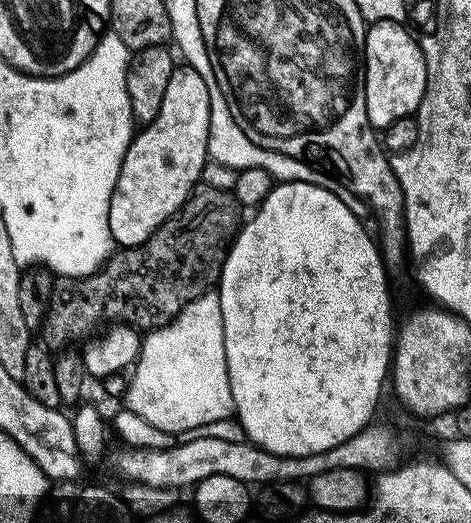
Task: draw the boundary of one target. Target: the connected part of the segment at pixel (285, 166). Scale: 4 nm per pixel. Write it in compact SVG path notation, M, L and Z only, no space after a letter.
M209 75L206 79L206 94L210 94L210 130L208 131L208 155L213 161L217 160L224 168L261 168L271 172L277 181L306 182L319 188L325 188L331 192L336 192L338 188L338 178L334 174L308 163L306 160L299 160L293 156L287 156L274 150L266 150L258 146L258 142L250 142L246 138L246 133L242 131L242 126L234 122L234 114L230 114L230 106L226 102L226 94L222 94L222 86L218 86L218 78Z

